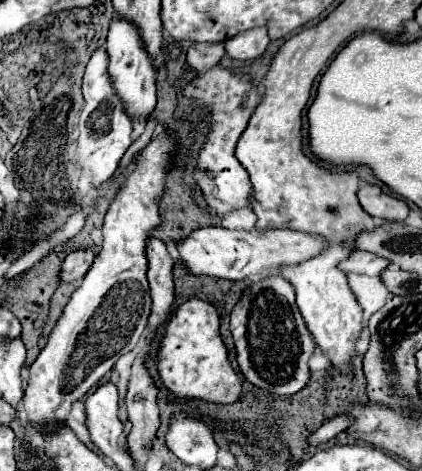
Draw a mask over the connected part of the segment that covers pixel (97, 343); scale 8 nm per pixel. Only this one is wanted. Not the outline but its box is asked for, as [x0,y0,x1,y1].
[24,133,172,421]

